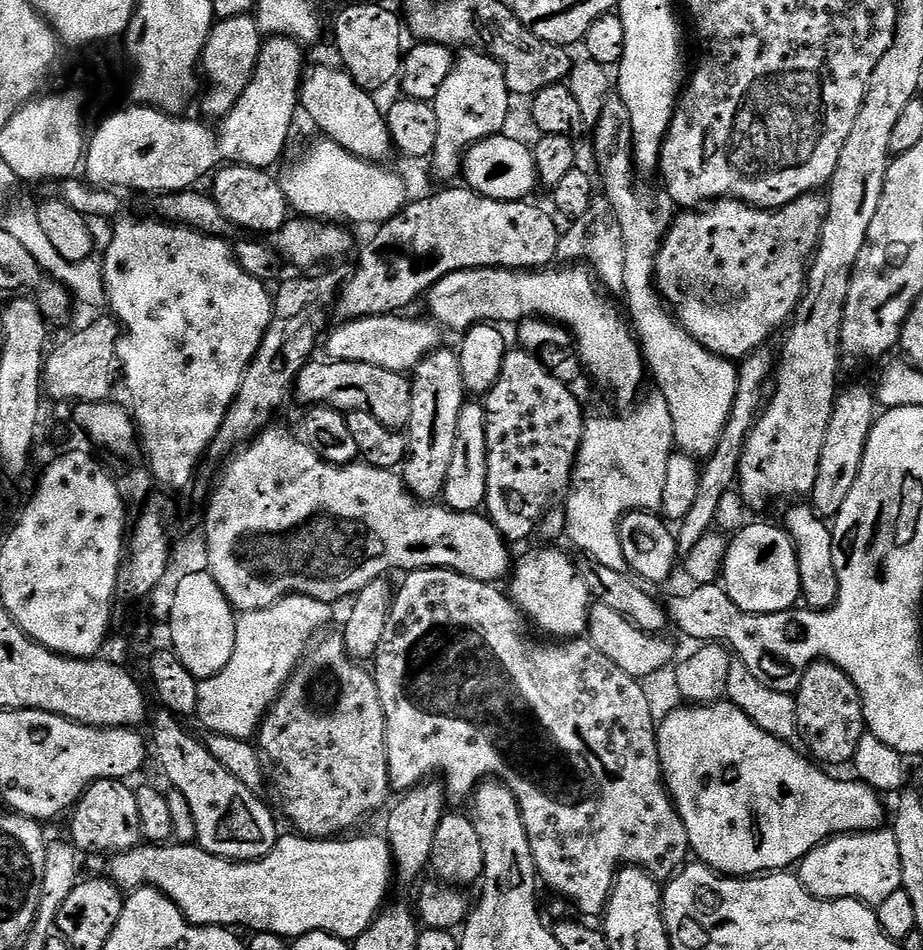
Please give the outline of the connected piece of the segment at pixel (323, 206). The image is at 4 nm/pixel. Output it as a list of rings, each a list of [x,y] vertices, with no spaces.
[[[317,139],[317,144],[282,176],[289,209],[297,217],[325,222],[347,222],[379,226],[394,218],[409,203],[408,188],[396,172],[383,163],[363,160],[342,150],[333,140]]]

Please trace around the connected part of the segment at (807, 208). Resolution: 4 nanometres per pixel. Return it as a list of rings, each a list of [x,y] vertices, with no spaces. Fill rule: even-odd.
[[[809,194],[781,208],[753,208],[741,200],[717,200],[703,210],[684,210],[679,214],[677,220],[675,217],[669,223],[660,246],[656,286],[678,323],[706,350],[743,362],[753,352],[761,351],[767,345],[764,343],[795,317],[808,282],[810,261],[828,220],[827,195]]]

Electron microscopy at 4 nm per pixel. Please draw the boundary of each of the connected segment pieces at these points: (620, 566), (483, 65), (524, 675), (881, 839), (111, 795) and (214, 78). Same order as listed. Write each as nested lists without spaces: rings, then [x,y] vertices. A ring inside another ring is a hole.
[[[652,391],[639,401],[637,408],[620,418],[592,418],[584,424],[582,446],[576,459],[576,469],[572,472],[572,483],[562,504],[564,513],[564,536],[589,560],[602,562],[610,570],[625,571],[626,565],[620,541],[620,522],[629,512],[656,510],[662,503],[666,486],[669,460],[674,454],[674,420],[670,406],[663,393]]]
[[[464,50],[452,61],[446,82],[439,87],[436,100],[431,102],[438,114],[438,142],[430,157],[436,176],[444,182],[452,182],[461,175],[464,155],[468,149],[491,136],[501,135],[508,124],[508,111],[514,97],[506,86],[506,74],[502,66],[489,53],[483,50]]]
[[[420,568],[417,572],[409,572],[403,577],[404,581],[398,584],[394,592],[392,609],[390,610],[390,618],[386,622],[386,626],[382,630],[382,642],[378,642],[378,650],[374,657],[374,675],[376,677],[376,685],[378,686],[378,694],[382,698],[382,710],[386,718],[386,762],[388,763],[388,773],[390,774],[390,782],[393,789],[397,793],[403,794],[409,792],[418,785],[431,781],[433,778],[442,778],[442,783],[449,793],[452,792],[456,796],[471,797],[475,793],[477,787],[489,778],[499,782],[505,788],[510,790],[510,794],[514,794],[514,798],[520,807],[522,814],[522,822],[526,826],[526,834],[530,838],[530,850],[534,854],[534,866],[536,867],[536,875],[552,892],[557,892],[564,900],[569,900],[578,911],[579,915],[584,918],[592,918],[588,916],[599,917],[603,913],[604,908],[608,905],[608,899],[612,893],[612,887],[616,881],[616,873],[620,871],[622,866],[631,866],[633,868],[642,868],[645,872],[649,872],[657,882],[667,882],[684,867],[690,856],[688,846],[688,835],[686,834],[686,826],[682,822],[680,813],[677,812],[672,798],[668,794],[668,785],[664,783],[664,771],[660,769],[660,751],[656,745],[656,733],[658,731],[657,717],[652,717],[652,704],[648,701],[648,696],[644,693],[644,688],[637,677],[626,674],[626,670],[618,670],[618,666],[614,666],[614,662],[610,662],[610,658],[606,658],[606,654],[602,654],[602,650],[598,650],[587,638],[568,638],[563,642],[545,642],[543,639],[535,640],[528,633],[530,624],[522,615],[519,608],[513,602],[511,595],[507,591],[499,592],[496,584],[487,584],[486,582],[478,582],[474,578],[466,578],[462,574],[452,572],[449,568]]]
[[[890,830],[833,836],[800,861],[798,875],[804,889],[819,900],[861,900],[875,906],[890,898],[890,894],[901,891],[902,862],[898,858],[898,842]]]
[[[96,780],[76,801],[70,812],[70,817],[72,816],[70,840],[81,853],[108,852],[107,854],[115,854],[117,852],[129,852],[131,848],[137,847],[141,843],[136,793],[131,787],[128,789],[128,786],[123,780]]]
[[[255,15],[239,16],[238,18],[226,18],[216,20],[212,25],[212,32],[204,47],[204,59],[202,61],[202,76],[208,79],[208,89],[204,92],[204,101],[200,108],[213,121],[219,122],[224,119],[230,110],[246,94],[246,86],[254,78],[254,70],[258,66],[260,48],[264,45],[265,37],[256,24]]]

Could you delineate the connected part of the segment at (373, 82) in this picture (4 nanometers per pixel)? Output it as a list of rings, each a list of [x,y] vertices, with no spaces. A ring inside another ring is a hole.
[[[370,2],[352,4],[337,16],[334,34],[342,58],[341,65],[354,78],[356,85],[376,94],[399,77],[404,59],[404,24],[397,11],[394,13],[380,4]]]

